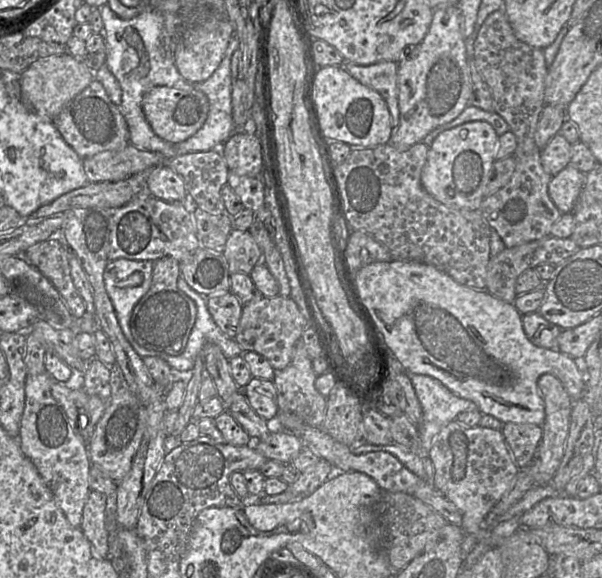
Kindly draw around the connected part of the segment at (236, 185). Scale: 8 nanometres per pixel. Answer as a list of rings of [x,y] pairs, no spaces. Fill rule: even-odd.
[[[230,172],[227,184],[240,198],[245,209],[258,211],[265,207],[265,184],[260,176],[246,176]]]

